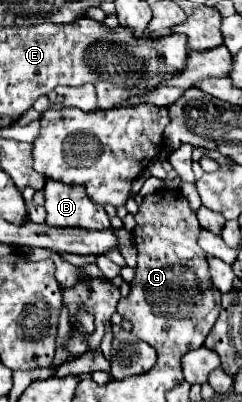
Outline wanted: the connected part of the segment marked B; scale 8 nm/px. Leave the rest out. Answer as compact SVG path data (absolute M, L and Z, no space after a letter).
M46 180L46 224L54 228L84 228L106 230L110 220L102 206L94 204L82 186L66 186L62 182Z

